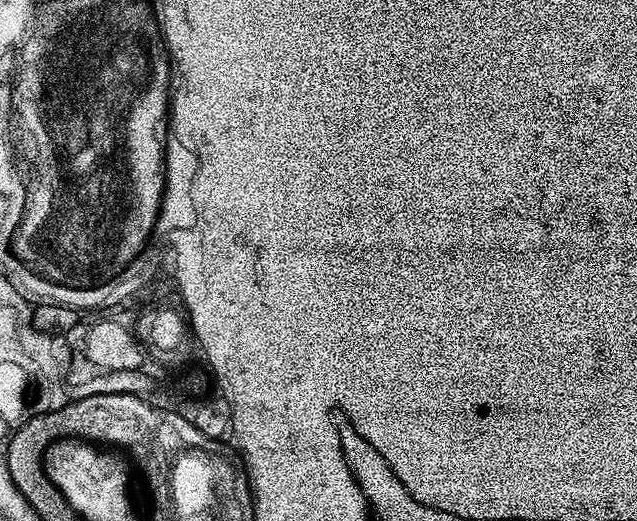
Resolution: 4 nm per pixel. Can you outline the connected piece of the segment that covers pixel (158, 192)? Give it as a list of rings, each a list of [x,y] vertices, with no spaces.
[[[166,54],[156,56],[151,87],[144,92],[136,112],[132,112],[130,125],[130,171],[136,176],[136,204],[132,204],[132,216],[128,216],[128,228],[124,228],[124,248],[120,256],[132,256],[138,246],[147,247],[149,236],[153,235],[161,198],[164,196],[165,172],[164,150],[167,140],[167,117],[169,111],[169,88],[171,60]]]

